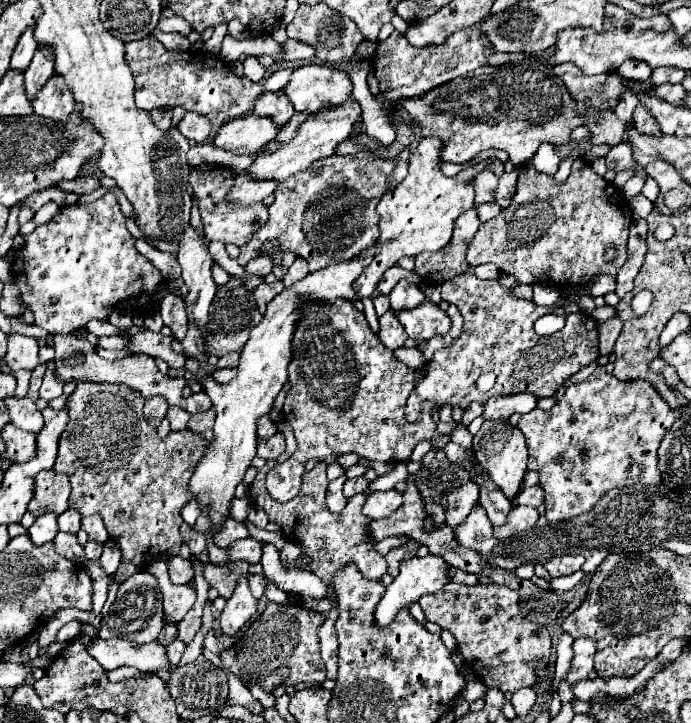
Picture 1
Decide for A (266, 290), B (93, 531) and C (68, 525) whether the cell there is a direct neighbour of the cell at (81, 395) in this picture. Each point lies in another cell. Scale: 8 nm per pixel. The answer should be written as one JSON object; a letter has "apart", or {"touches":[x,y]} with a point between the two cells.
{"A":"apart","B":{"touches":[102,520]},"C":{"touches":[76,510]}}

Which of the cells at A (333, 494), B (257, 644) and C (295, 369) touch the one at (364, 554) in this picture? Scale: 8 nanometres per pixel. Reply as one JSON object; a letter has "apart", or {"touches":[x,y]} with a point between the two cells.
{"A":{"touches":[327,504]},"B":{"touches":[319,647]},"C":{"touches":[281,463]}}

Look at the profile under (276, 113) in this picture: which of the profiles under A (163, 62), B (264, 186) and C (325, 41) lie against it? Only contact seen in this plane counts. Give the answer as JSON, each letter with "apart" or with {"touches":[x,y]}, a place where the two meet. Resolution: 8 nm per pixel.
{"A":{"touches":[257,100]},"B":"apart","C":"apart"}

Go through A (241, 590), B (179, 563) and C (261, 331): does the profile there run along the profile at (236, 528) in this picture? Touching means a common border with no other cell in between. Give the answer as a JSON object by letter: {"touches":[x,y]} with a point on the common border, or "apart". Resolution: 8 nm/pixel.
{"A":"apart","B":"apart","C":{"touches":[221,525]}}

